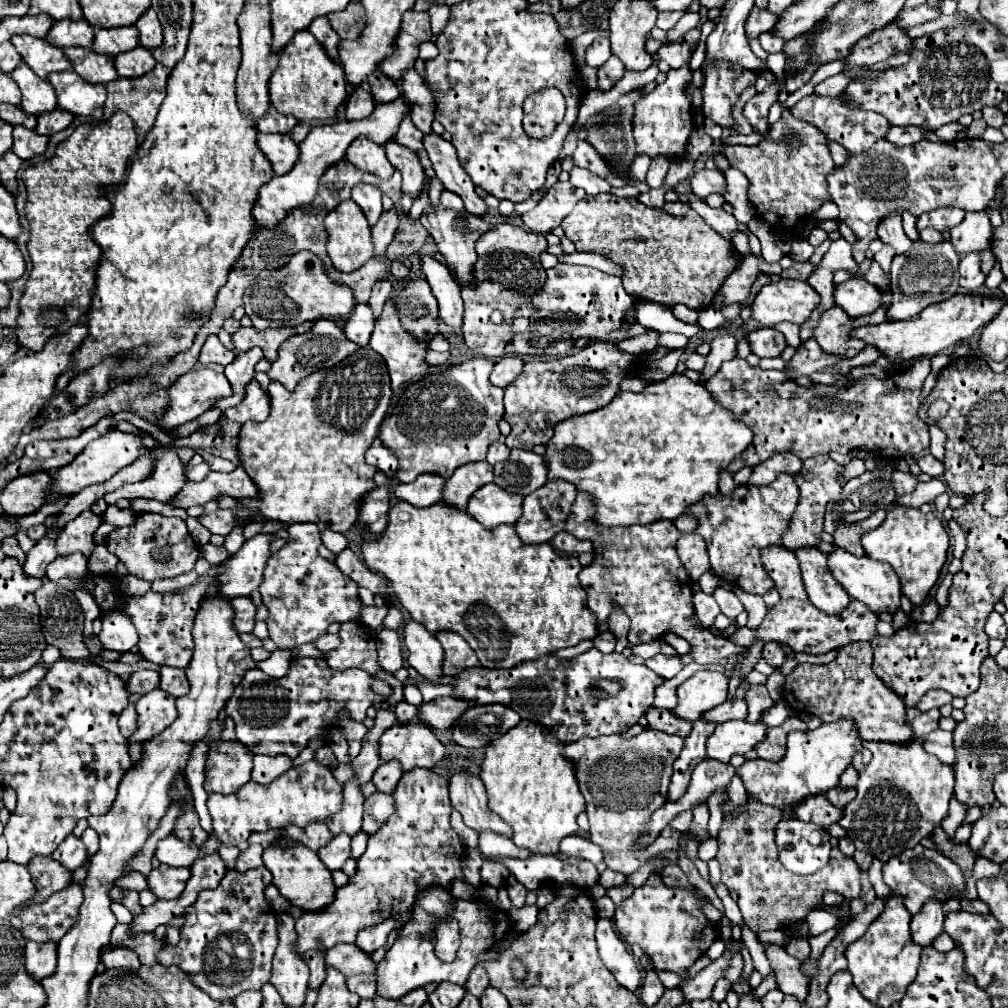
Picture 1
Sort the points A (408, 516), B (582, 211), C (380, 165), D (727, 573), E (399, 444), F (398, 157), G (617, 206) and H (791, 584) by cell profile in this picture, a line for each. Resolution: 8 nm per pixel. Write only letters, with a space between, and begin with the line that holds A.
A
B G
C
D
E
F
H

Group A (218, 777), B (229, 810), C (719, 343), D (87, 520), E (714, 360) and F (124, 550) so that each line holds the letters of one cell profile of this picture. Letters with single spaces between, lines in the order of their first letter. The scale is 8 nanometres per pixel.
A
B
C E
D
F

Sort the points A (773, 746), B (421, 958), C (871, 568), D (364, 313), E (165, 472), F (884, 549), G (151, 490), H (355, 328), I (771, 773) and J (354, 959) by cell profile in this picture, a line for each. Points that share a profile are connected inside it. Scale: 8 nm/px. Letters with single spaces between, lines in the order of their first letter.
A
B
C
D H
E G
F
I
J

